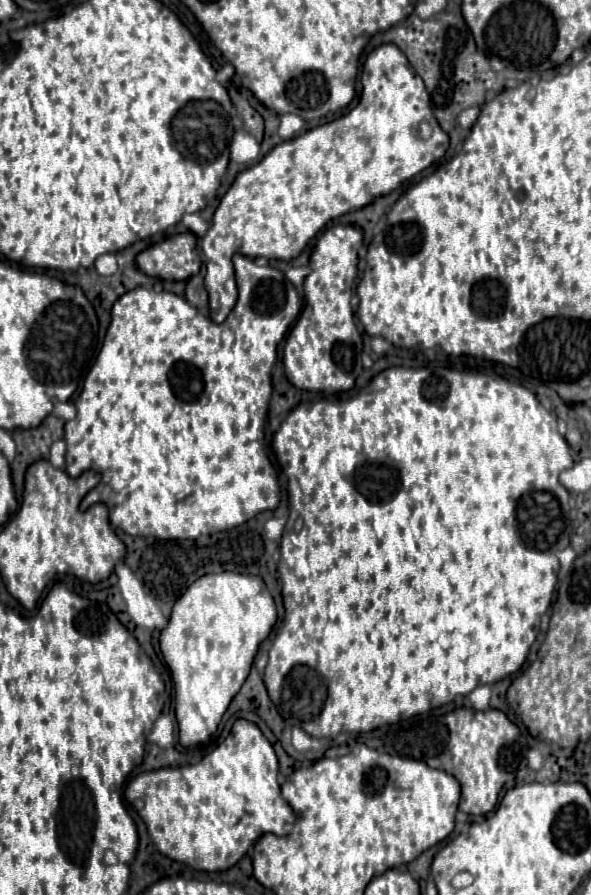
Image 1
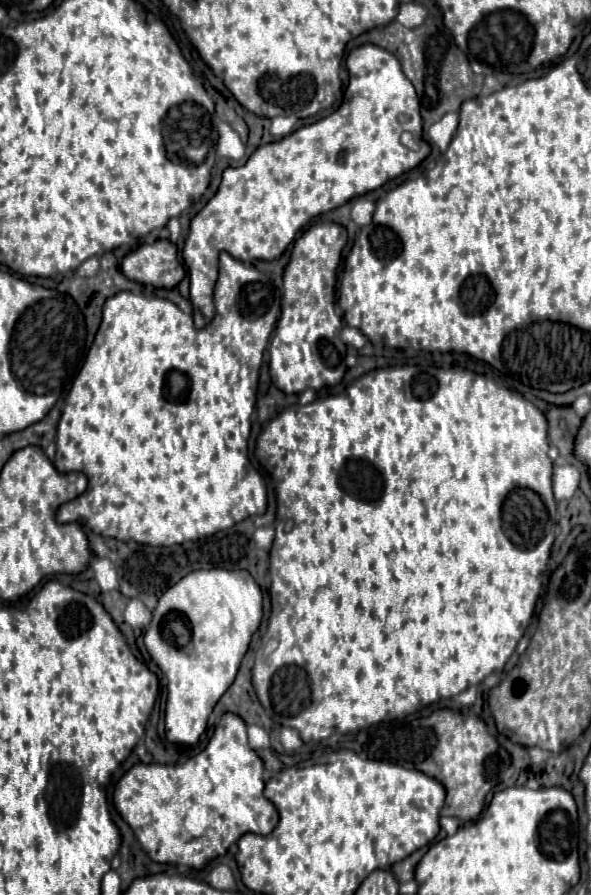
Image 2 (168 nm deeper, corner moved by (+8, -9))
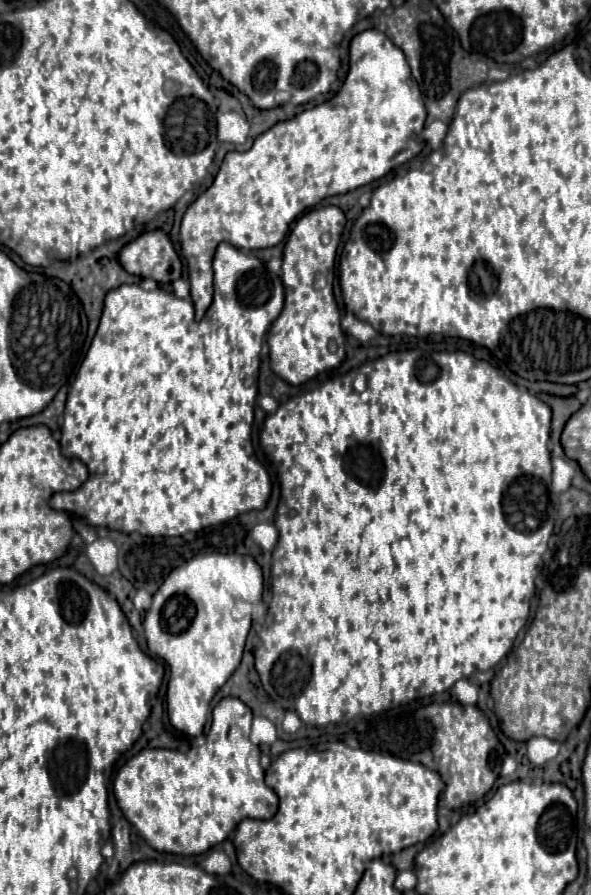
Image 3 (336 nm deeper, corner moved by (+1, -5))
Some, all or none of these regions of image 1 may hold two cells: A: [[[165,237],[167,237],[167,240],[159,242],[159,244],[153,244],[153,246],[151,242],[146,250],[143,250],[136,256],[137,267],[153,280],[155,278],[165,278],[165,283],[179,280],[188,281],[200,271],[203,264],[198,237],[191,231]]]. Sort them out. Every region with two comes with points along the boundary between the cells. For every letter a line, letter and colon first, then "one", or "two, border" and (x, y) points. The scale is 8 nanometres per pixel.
A: one

